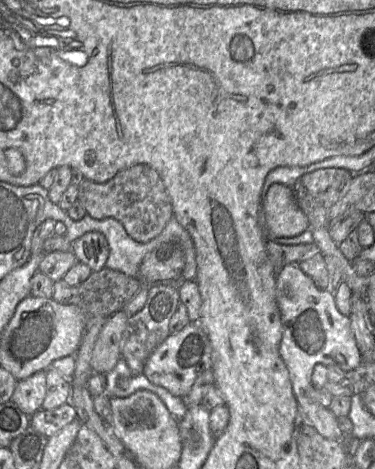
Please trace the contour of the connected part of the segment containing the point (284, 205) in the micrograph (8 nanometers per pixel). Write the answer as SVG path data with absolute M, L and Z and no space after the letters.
M282 184L270 186L264 198L267 241L295 237L309 228L307 217L298 207L292 189Z

